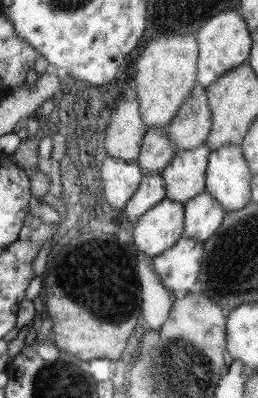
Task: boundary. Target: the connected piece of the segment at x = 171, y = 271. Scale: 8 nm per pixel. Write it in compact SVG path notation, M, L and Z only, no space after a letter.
M182 236L171 249L164 250L153 258L153 272L159 276L159 282L165 288L171 288L171 292L189 292L197 280L199 272L199 262L203 254L203 242L195 242L191 238Z

